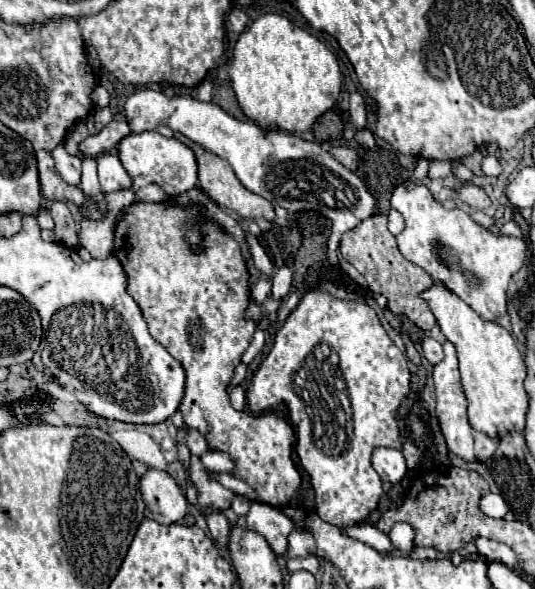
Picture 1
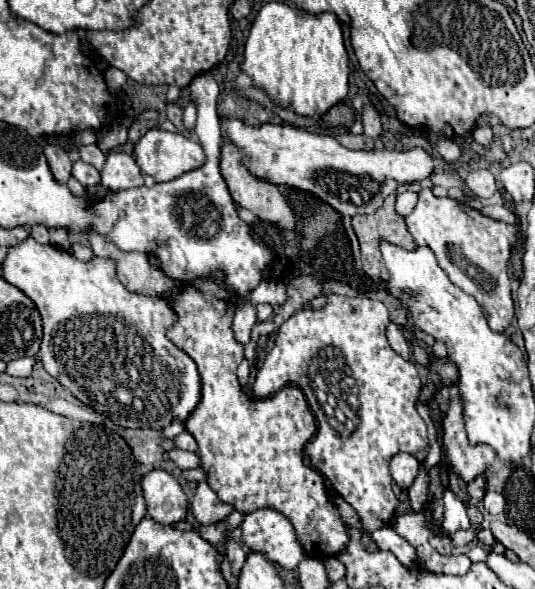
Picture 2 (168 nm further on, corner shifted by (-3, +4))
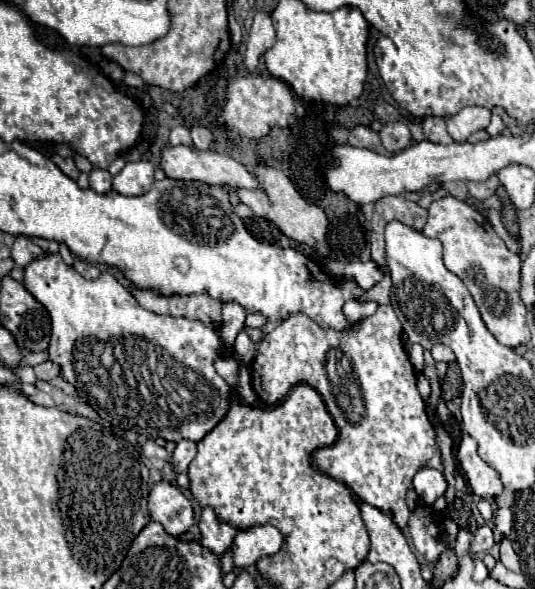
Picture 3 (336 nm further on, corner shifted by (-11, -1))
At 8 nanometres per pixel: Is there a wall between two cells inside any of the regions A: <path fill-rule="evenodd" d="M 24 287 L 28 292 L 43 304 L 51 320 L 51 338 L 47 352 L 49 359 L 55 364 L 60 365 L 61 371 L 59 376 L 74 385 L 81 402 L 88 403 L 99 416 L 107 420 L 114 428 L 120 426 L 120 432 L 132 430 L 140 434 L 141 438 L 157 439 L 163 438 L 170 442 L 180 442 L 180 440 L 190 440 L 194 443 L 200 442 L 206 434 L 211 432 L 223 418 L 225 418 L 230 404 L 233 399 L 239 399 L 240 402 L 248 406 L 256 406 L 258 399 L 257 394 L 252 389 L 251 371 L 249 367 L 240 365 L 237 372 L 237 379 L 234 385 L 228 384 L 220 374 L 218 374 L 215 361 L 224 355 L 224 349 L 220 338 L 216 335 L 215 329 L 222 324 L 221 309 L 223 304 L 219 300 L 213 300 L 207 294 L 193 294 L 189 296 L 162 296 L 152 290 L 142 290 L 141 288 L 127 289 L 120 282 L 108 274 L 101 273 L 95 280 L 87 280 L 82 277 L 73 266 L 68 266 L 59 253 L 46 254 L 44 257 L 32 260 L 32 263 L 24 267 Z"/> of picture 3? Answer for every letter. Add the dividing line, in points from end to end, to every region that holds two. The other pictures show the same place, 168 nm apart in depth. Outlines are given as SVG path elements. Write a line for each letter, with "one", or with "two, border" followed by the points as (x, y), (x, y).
A: two, border (130, 289), (131, 295), (150, 311), (196, 319), (214, 329)

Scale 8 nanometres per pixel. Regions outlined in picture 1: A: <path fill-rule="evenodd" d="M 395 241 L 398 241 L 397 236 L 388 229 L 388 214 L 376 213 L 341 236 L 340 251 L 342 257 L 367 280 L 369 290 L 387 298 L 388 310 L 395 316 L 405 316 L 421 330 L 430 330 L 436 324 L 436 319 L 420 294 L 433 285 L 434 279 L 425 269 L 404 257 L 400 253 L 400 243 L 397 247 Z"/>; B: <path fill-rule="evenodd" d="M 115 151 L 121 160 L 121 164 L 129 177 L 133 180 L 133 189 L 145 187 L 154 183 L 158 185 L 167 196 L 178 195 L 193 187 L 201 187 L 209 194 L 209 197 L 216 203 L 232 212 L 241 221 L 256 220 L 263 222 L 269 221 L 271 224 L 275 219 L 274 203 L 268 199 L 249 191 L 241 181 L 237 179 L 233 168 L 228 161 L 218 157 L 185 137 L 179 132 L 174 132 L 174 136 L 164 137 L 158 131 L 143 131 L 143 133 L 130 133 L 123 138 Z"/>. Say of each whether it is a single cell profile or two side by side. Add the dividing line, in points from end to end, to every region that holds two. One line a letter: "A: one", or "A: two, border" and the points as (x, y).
A: one
B: two, border (173, 136), (186, 144), (194, 153), (197, 164), (198, 185)

